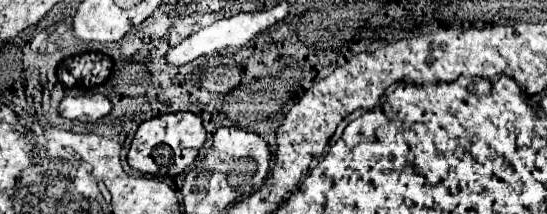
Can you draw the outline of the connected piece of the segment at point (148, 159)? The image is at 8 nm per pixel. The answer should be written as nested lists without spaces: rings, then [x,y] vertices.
[[[176,112],[176,114],[164,114],[150,118],[140,124],[132,146],[128,150],[128,164],[138,172],[154,172],[154,166],[158,168],[170,168],[174,162],[188,162],[188,166],[194,164],[198,158],[200,148],[206,142],[206,130],[202,126],[200,116],[192,112]]]

